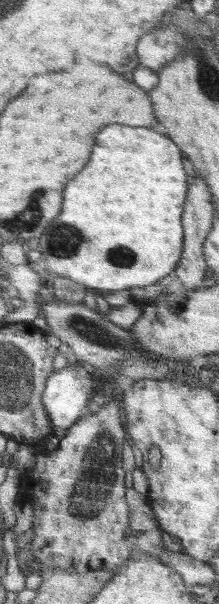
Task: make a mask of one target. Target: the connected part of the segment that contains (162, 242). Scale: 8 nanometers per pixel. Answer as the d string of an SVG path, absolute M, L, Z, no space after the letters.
M109 126L109 130L101 130L101 138L97 138L97 150L93 150L93 162L89 162L89 166L85 166L85 170L81 170L81 174L77 174L77 178L73 178L73 182L69 182L69 190L65 190L65 214L61 214L61 218L57 216L49 224L49 234L45 234L45 238L39 238L36 250L41 252L42 258L38 268L47 278L64 276L73 282L80 282L88 290L93 290L95 295L155 284L159 278L167 276L169 272L174 272L183 254L184 227L181 214L184 212L187 178L187 172L185 172L183 160L181 160L181 150L169 138L155 132L155 128Z

